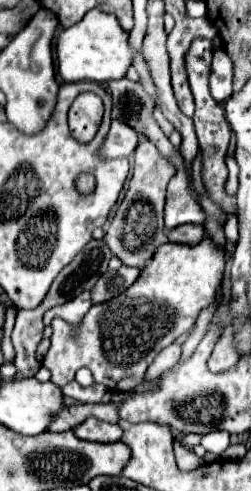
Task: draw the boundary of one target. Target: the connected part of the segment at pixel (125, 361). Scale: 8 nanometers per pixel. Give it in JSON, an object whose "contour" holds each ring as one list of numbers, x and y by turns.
{"contour":[[207,236,195,246,167,242,159,246,127,292,105,304,91,306,79,326,55,318,51,322,51,348,43,358,43,366,51,370,51,382,65,386,79,368,89,368,95,382,113,392,139,386,153,358,181,334,193,330,199,312,215,302,225,274,225,256,225,248]]}

